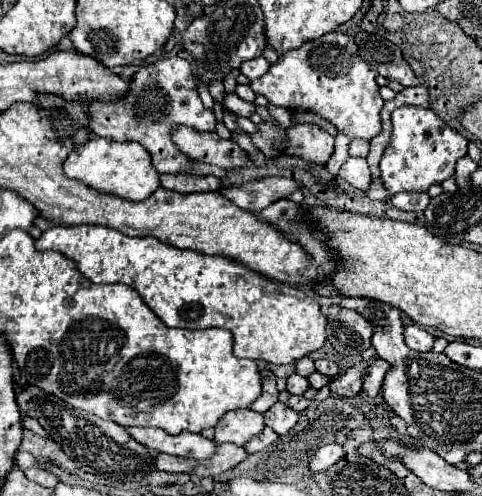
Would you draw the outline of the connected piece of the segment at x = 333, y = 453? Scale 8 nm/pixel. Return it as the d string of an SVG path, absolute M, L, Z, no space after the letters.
M327 444L327 446L321 446L321 448L315 452L315 456L311 458L309 468L311 468L311 472L327 470L327 468L331 468L341 456L343 456L343 446L341 446L341 444Z

